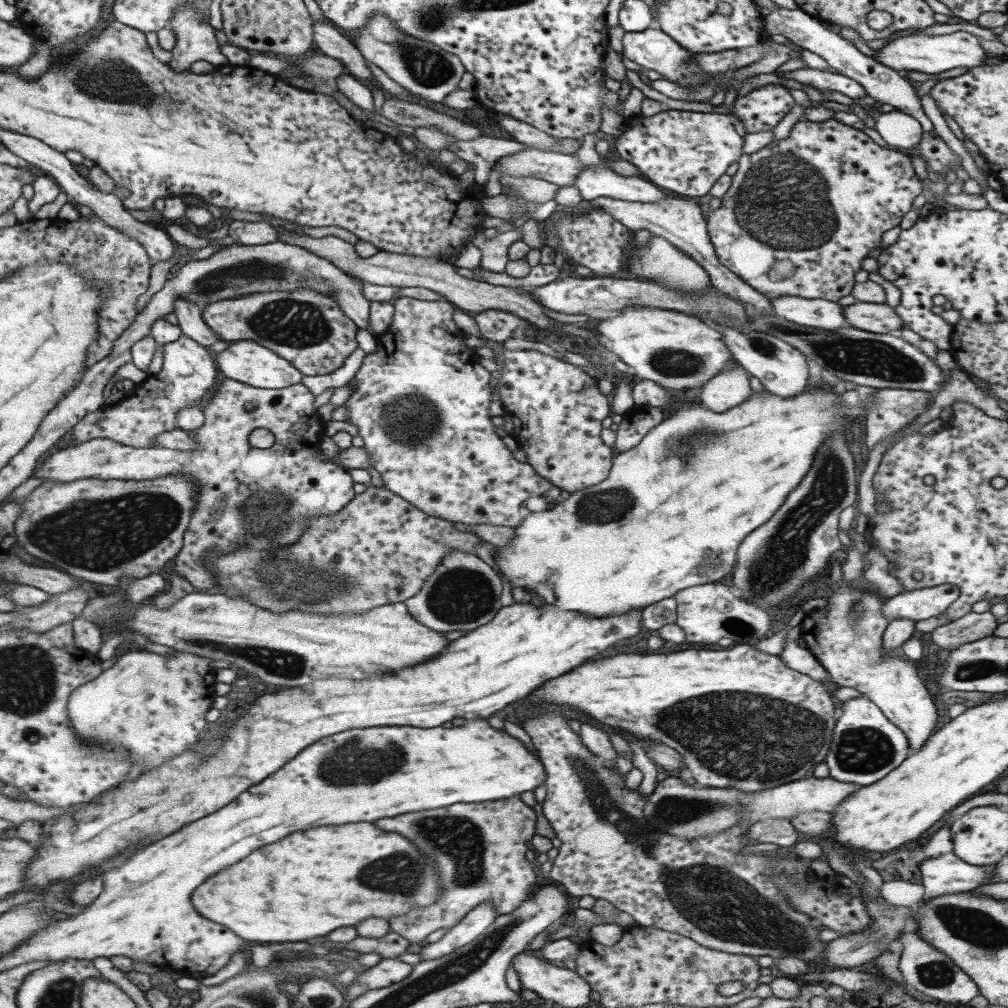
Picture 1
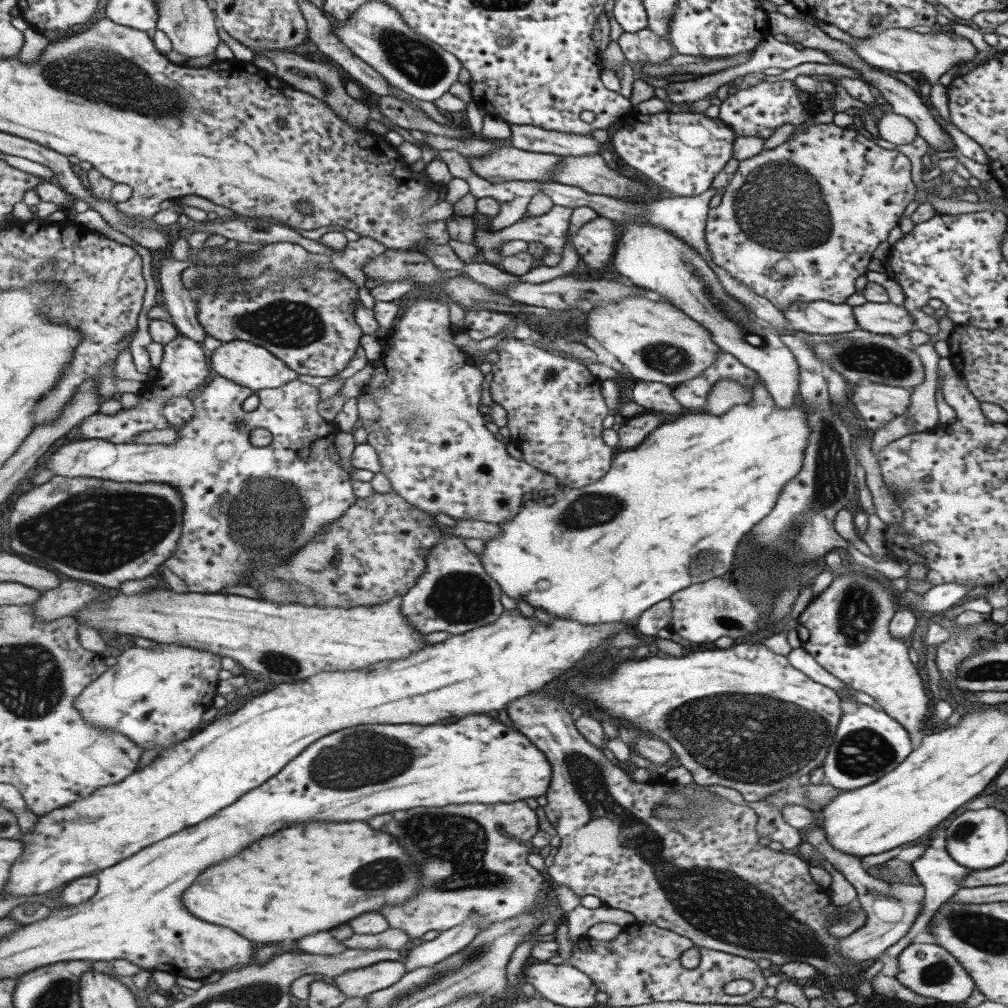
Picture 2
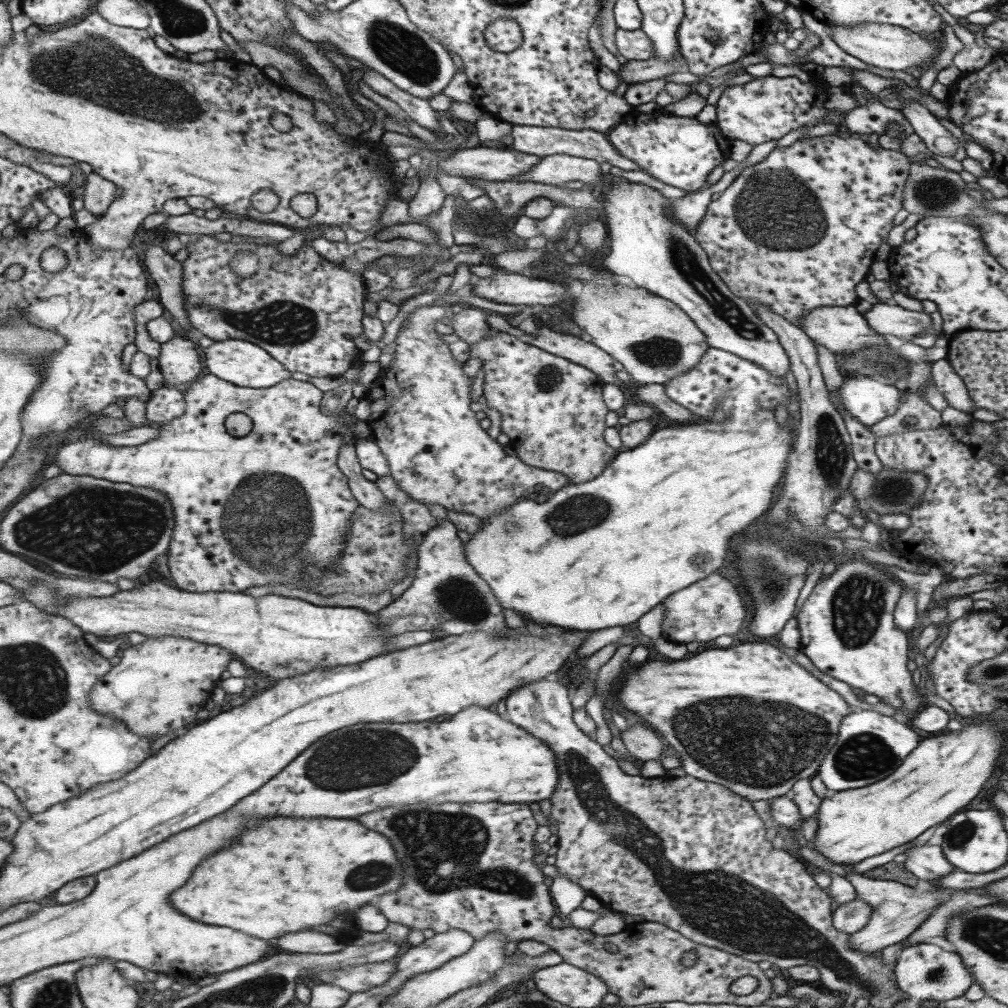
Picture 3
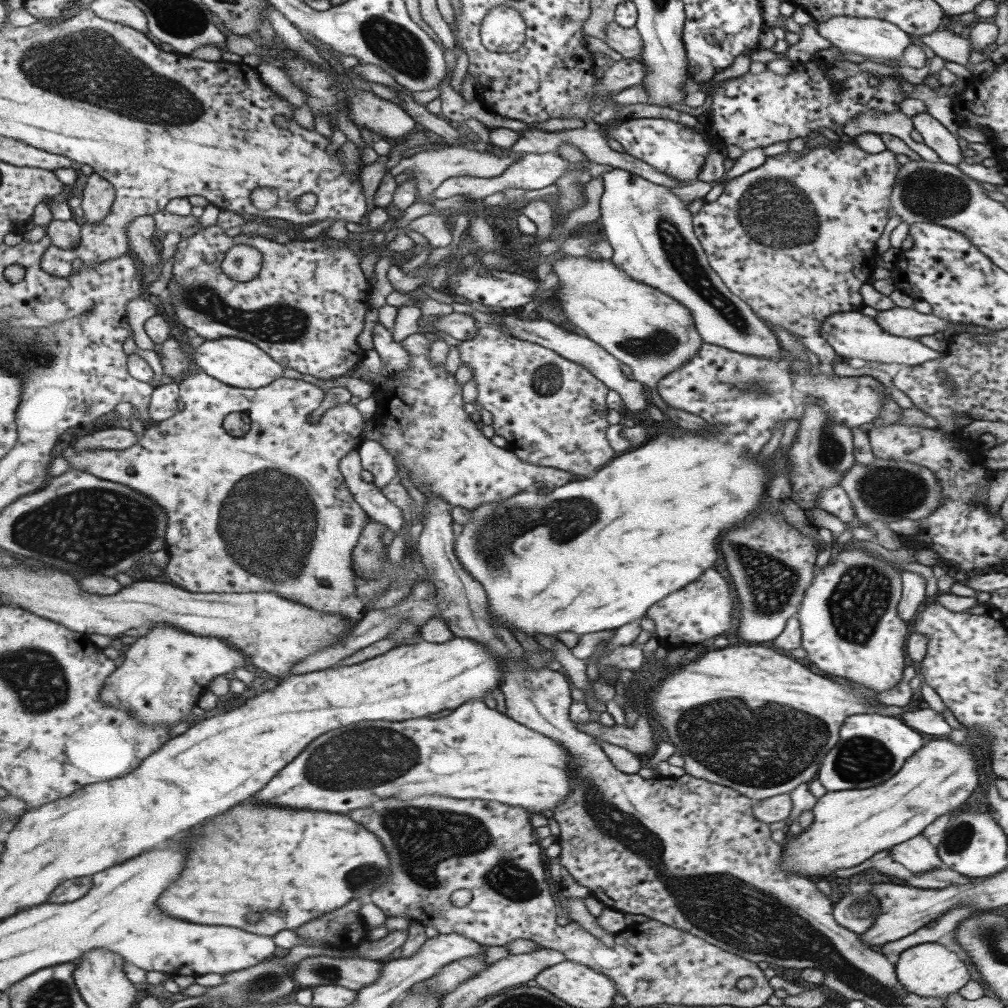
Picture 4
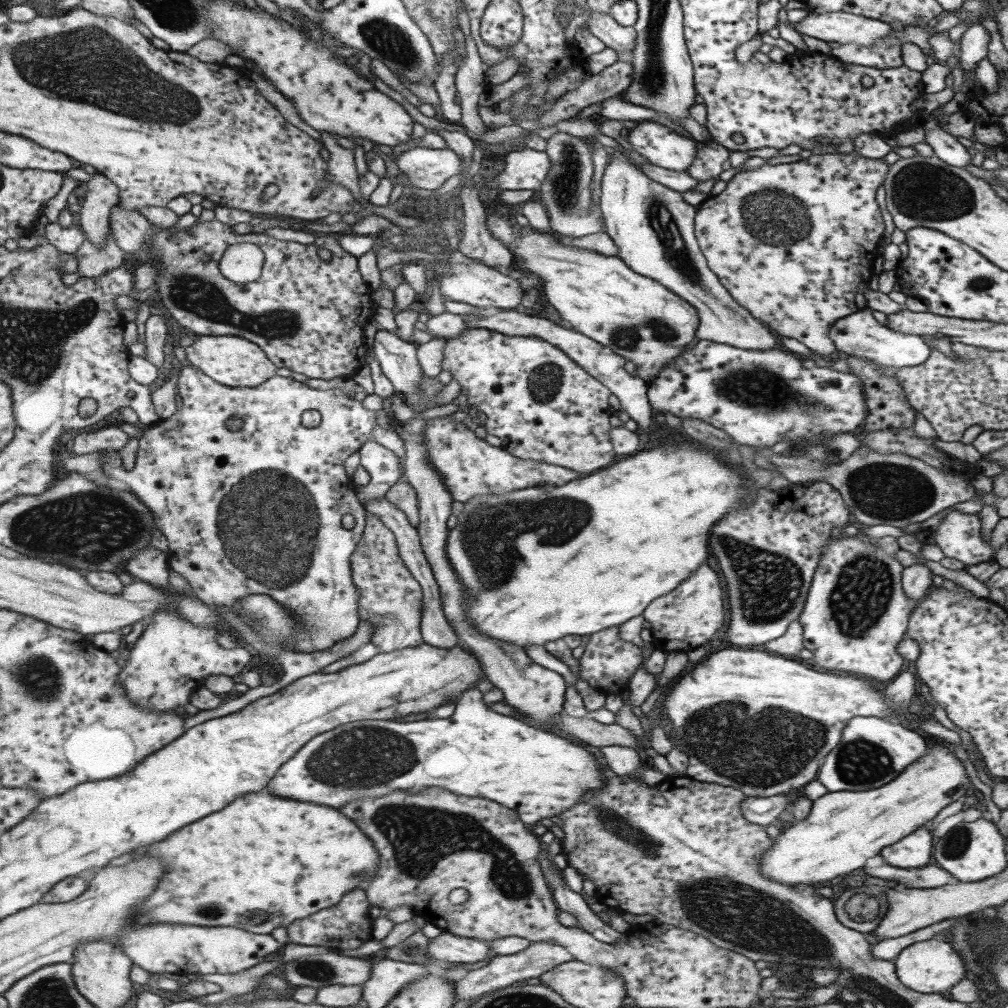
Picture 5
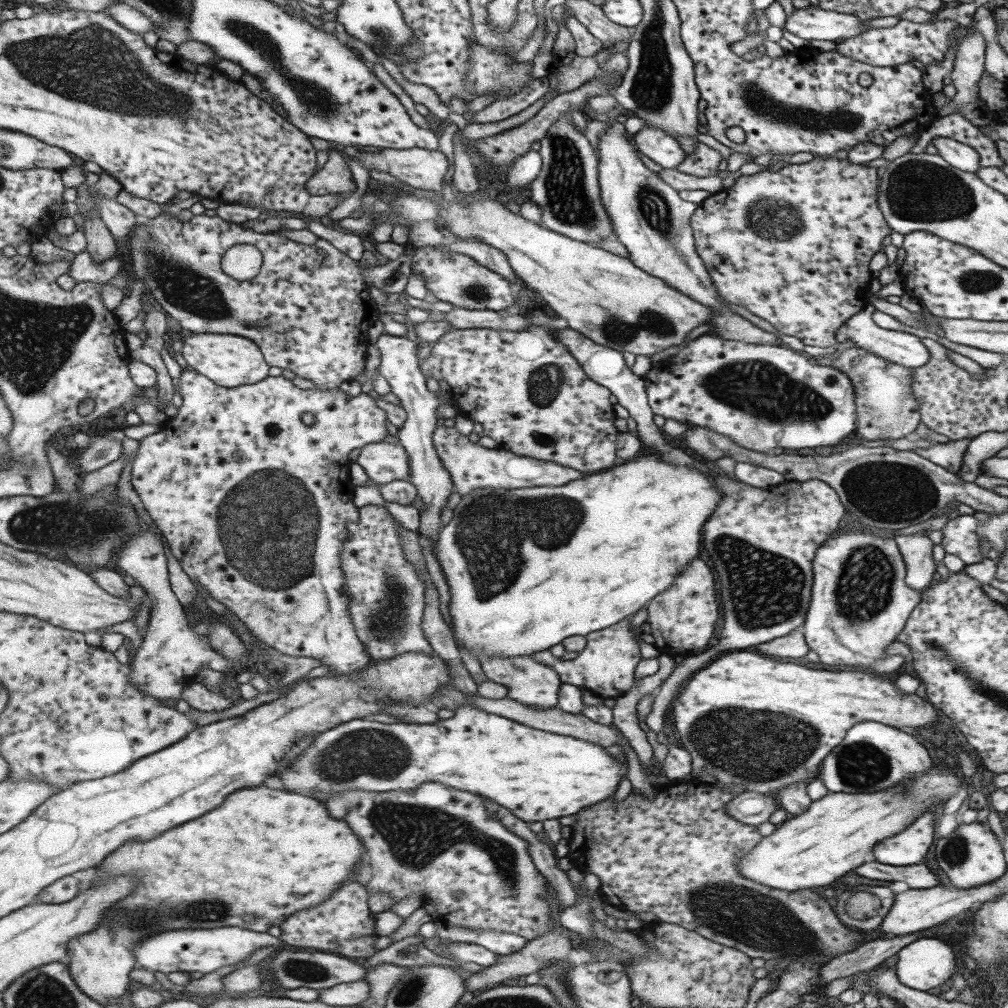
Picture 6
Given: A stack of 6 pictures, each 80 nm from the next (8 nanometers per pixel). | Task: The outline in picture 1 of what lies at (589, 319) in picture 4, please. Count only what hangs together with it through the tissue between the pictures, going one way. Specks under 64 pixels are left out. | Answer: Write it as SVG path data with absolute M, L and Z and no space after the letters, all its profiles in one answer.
M626 306L619 311L621 315L597 323L594 342L613 352L637 378L683 392L705 384L732 357L720 339L722 334L697 317L648 306Z

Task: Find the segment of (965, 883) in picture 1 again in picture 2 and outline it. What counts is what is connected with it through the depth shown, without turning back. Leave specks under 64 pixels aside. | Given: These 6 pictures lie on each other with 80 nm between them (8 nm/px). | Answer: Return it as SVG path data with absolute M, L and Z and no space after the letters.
M925 848L925 852L919 856L919 860L915 860L913 864L911 864L913 871L917 876L919 876L919 880L921 882L921 886L925 888L925 896L923 897L923 908L921 908L921 912L919 912L919 916L915 918L915 924L910 926L910 929L907 931L907 934L903 936L903 938L899 938L893 946L889 946L886 948L883 953L888 956L896 957L905 946L909 943L912 943L912 939L919 934L919 932L924 932L926 930L927 922L929 922L929 918L931 918L931 914L939 908L939 904L941 902L945 902L949 896L953 896L953 892L959 888L957 886L957 882L967 874L967 872L971 872L971 870L965 870L965 866L961 866L961 864L957 864L957 862L953 862L951 858L949 858L949 854L945 852L945 850L933 850L933 848Z

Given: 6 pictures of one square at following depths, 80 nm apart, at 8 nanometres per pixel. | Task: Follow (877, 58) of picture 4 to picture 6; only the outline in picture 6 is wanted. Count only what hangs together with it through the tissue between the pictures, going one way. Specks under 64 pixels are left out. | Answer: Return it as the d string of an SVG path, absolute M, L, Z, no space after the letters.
M818 7L794 8L786 15L785 30L803 40L844 41L866 31L864 20Z

